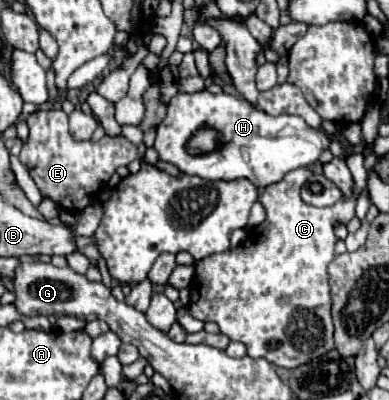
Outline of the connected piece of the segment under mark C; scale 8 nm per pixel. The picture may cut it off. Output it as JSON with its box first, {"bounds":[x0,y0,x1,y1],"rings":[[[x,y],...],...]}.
{"bounds":[189,154,367,368],"rings":[[[353,154],[347,158],[347,166],[353,170],[353,180],[355,180],[355,188],[353,188],[353,198],[347,198],[347,200],[339,200],[335,206],[329,206],[329,208],[315,208],[315,206],[307,206],[299,192],[301,192],[301,186],[307,182],[307,178],[311,176],[309,174],[309,168],[297,168],[293,172],[287,172],[285,178],[277,184],[271,184],[265,188],[265,192],[261,194],[261,204],[267,212],[267,220],[249,230],[251,236],[247,236],[237,248],[231,248],[231,250],[225,250],[221,254],[213,254],[213,256],[207,256],[205,260],[199,260],[195,264],[195,278],[193,278],[193,284],[191,284],[191,302],[189,302],[189,314],[201,322],[215,322],[219,326],[219,330],[229,336],[231,340],[237,340],[237,342],[243,342],[247,346],[247,354],[251,358],[265,358],[269,360],[273,366],[279,366],[279,368],[297,368],[297,366],[303,366],[307,364],[309,360],[315,360],[327,352],[331,352],[335,348],[333,344],[333,318],[331,318],[331,286],[329,286],[329,272],[327,272],[327,266],[329,262],[333,260],[335,256],[335,244],[337,244],[337,236],[333,234],[333,228],[337,222],[349,222],[353,216],[355,216],[355,200],[357,196],[365,190],[365,182],[367,182],[367,172],[363,172],[363,154]]]}

